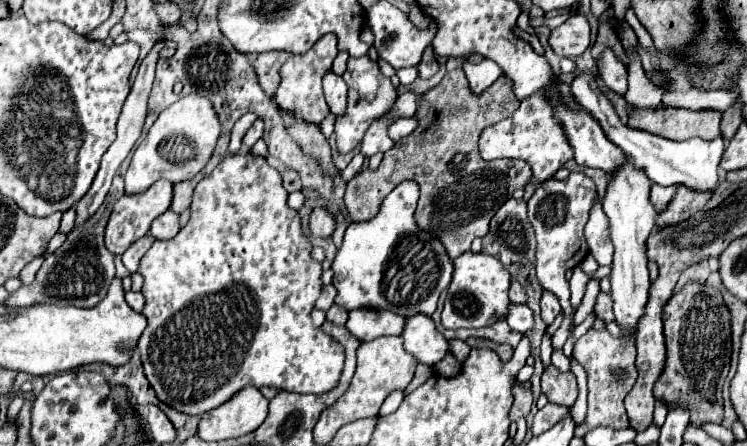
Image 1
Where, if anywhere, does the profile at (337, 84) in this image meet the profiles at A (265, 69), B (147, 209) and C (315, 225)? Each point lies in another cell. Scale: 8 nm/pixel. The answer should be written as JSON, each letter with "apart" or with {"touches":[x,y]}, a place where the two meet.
{"A":"apart","B":"apart","C":"apart"}

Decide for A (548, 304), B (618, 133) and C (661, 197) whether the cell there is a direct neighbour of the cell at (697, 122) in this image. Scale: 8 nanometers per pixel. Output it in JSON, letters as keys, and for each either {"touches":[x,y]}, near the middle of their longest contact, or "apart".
{"A":"apart","B":{"touches":[671,139]},"C":"apart"}

